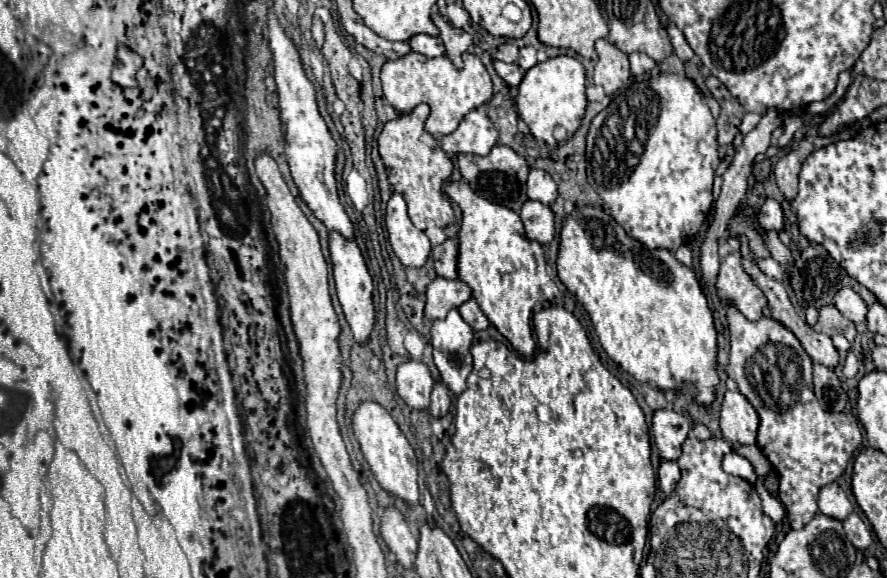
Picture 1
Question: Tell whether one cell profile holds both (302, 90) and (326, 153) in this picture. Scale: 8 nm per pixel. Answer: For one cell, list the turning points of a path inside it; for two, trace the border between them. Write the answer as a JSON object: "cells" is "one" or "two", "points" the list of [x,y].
{"cells":"one","points":[[326,150]]}

